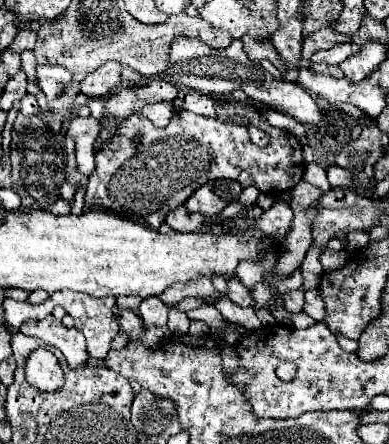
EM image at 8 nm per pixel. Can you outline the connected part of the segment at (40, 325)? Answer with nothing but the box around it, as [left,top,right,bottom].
[21,314,87,368]

